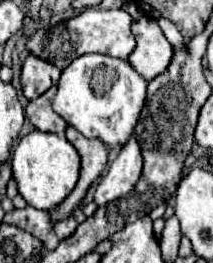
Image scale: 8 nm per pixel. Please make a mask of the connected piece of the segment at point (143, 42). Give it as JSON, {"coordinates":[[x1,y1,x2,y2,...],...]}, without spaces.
{"coordinates":[[142,17,132,25,132,29,138,45,128,61,146,81,150,81,168,69,174,57,174,47,164,37,156,19]]}

